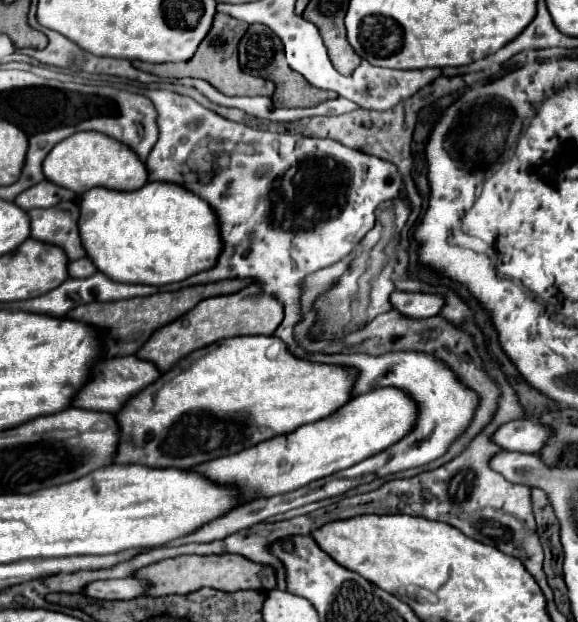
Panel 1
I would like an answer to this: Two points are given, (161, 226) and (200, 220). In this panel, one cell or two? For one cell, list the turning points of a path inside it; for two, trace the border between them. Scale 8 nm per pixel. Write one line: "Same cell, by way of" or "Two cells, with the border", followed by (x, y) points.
Same cell, by way of (174, 223), (184, 223)

